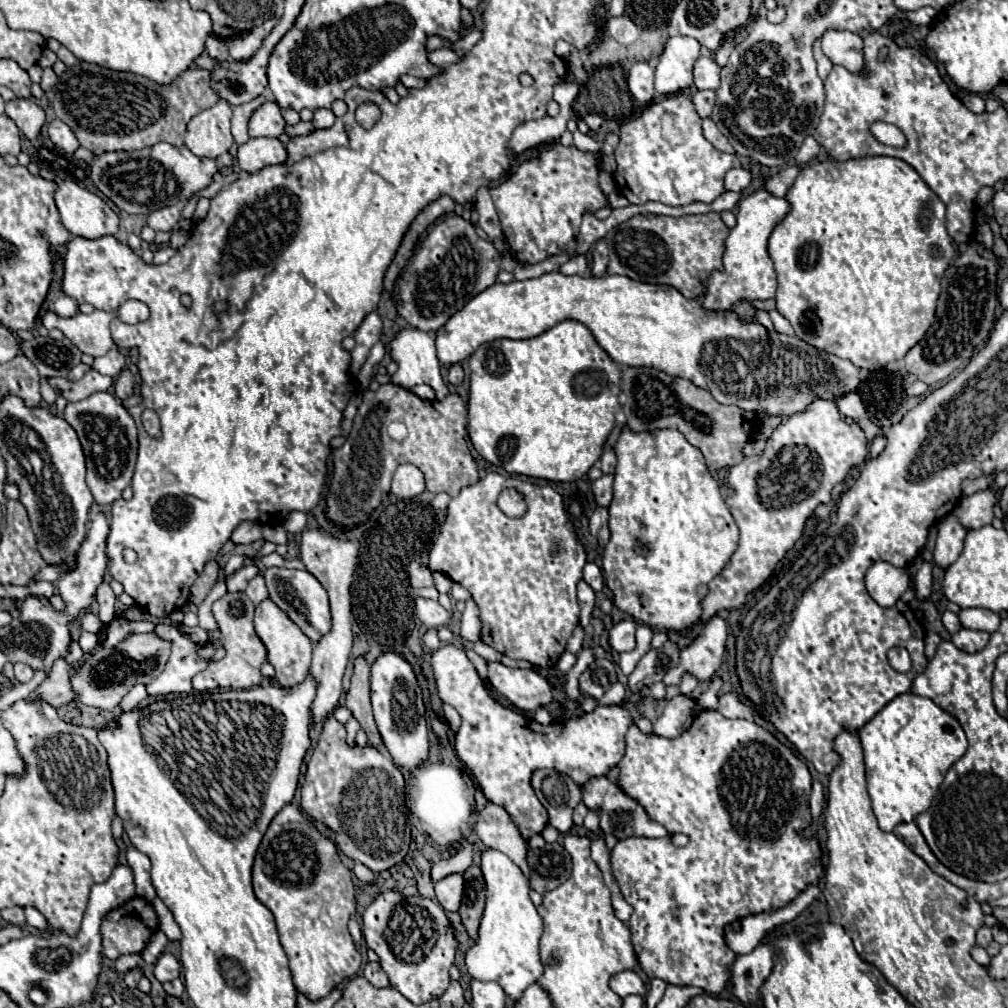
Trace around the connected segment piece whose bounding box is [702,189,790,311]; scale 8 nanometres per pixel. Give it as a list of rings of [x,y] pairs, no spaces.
[[[758,189],[754,193],[748,193],[740,199],[738,215],[736,215],[736,227],[730,231],[726,239],[726,251],[724,251],[724,271],[714,271],[706,279],[706,293],[702,297],[702,307],[714,309],[714,311],[728,311],[732,309],[732,303],[738,299],[772,299],[776,295],[776,271],[768,257],[768,237],[772,229],[788,215],[790,203],[786,203],[784,197],[774,197],[766,189]]]

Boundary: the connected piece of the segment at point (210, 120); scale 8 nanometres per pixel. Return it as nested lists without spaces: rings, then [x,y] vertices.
[[[218,101],[214,107],[194,115],[184,135],[186,147],[194,155],[208,159],[216,159],[218,155],[226,153],[234,143],[230,135],[230,117],[232,109],[226,101]]]

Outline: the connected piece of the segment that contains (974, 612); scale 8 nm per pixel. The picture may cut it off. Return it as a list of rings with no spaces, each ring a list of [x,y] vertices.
[[[962,609],[958,613],[962,627],[966,629],[978,629],[978,631],[996,631],[1000,625],[1000,615],[988,609]]]

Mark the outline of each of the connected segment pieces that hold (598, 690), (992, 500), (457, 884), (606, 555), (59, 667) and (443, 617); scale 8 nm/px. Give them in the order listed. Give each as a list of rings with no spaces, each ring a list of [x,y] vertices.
[[[588,667],[588,669],[580,675],[580,691],[582,691],[584,695],[592,697],[592,699],[600,699],[600,697],[606,693],[606,689],[604,689],[598,681],[594,681],[594,675],[592,675],[590,669],[592,669],[592,667]]]
[[[984,489],[966,499],[960,499],[960,503],[956,505],[952,513],[958,517],[962,527],[972,531],[972,529],[988,525],[994,519],[992,507],[996,505],[996,501],[998,501],[996,493],[992,489]]]
[[[448,875],[446,879],[438,881],[434,885],[434,893],[436,893],[438,903],[444,907],[444,911],[458,911],[462,893],[464,893],[462,875]]]
[[[622,427],[614,445],[618,457],[614,473],[614,497],[610,511],[610,541],[602,553],[604,581],[612,589],[620,611],[644,625],[686,629],[700,617],[700,601],[712,581],[738,547],[738,527],[720,495],[718,481],[710,475],[702,453],[676,429],[634,433]]]
[[[58,659],[52,671],[42,681],[42,685],[30,695],[30,699],[42,697],[52,707],[64,707],[74,703],[78,699],[78,695],[74,695],[74,689],[70,687],[70,679],[74,677],[74,671],[78,669],[72,669],[72,665],[66,663],[66,659]]]
[[[422,597],[416,599],[416,613],[426,627],[442,627],[448,625],[452,619],[452,611],[444,609],[438,601],[422,599]]]

